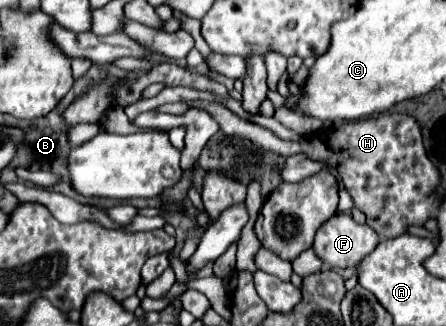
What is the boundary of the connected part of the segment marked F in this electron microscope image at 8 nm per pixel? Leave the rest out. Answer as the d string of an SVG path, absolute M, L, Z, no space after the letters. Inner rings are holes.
M334 214L316 234L314 250L328 268L358 268L360 262L380 244L380 236L368 224L356 224L348 214Z

